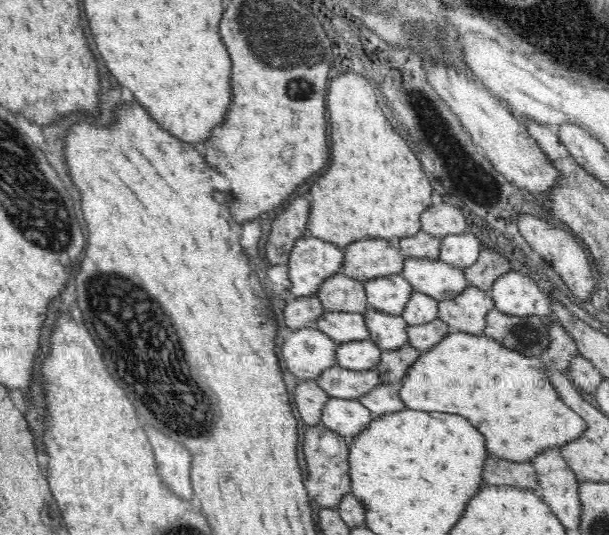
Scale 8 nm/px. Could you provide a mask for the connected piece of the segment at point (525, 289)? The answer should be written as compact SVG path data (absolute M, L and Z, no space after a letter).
M515 269L500 275L493 282L489 292L492 295L494 307L509 316L543 316L552 312L547 295L539 290L535 281L526 274L516 272Z

